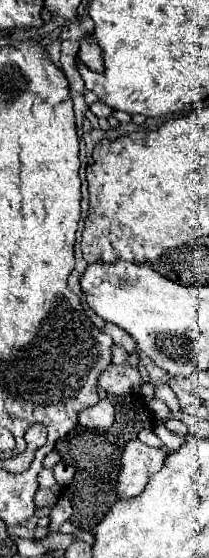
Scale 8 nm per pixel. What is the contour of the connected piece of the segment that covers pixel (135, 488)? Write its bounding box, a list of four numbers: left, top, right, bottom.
[116,439,166,497]

